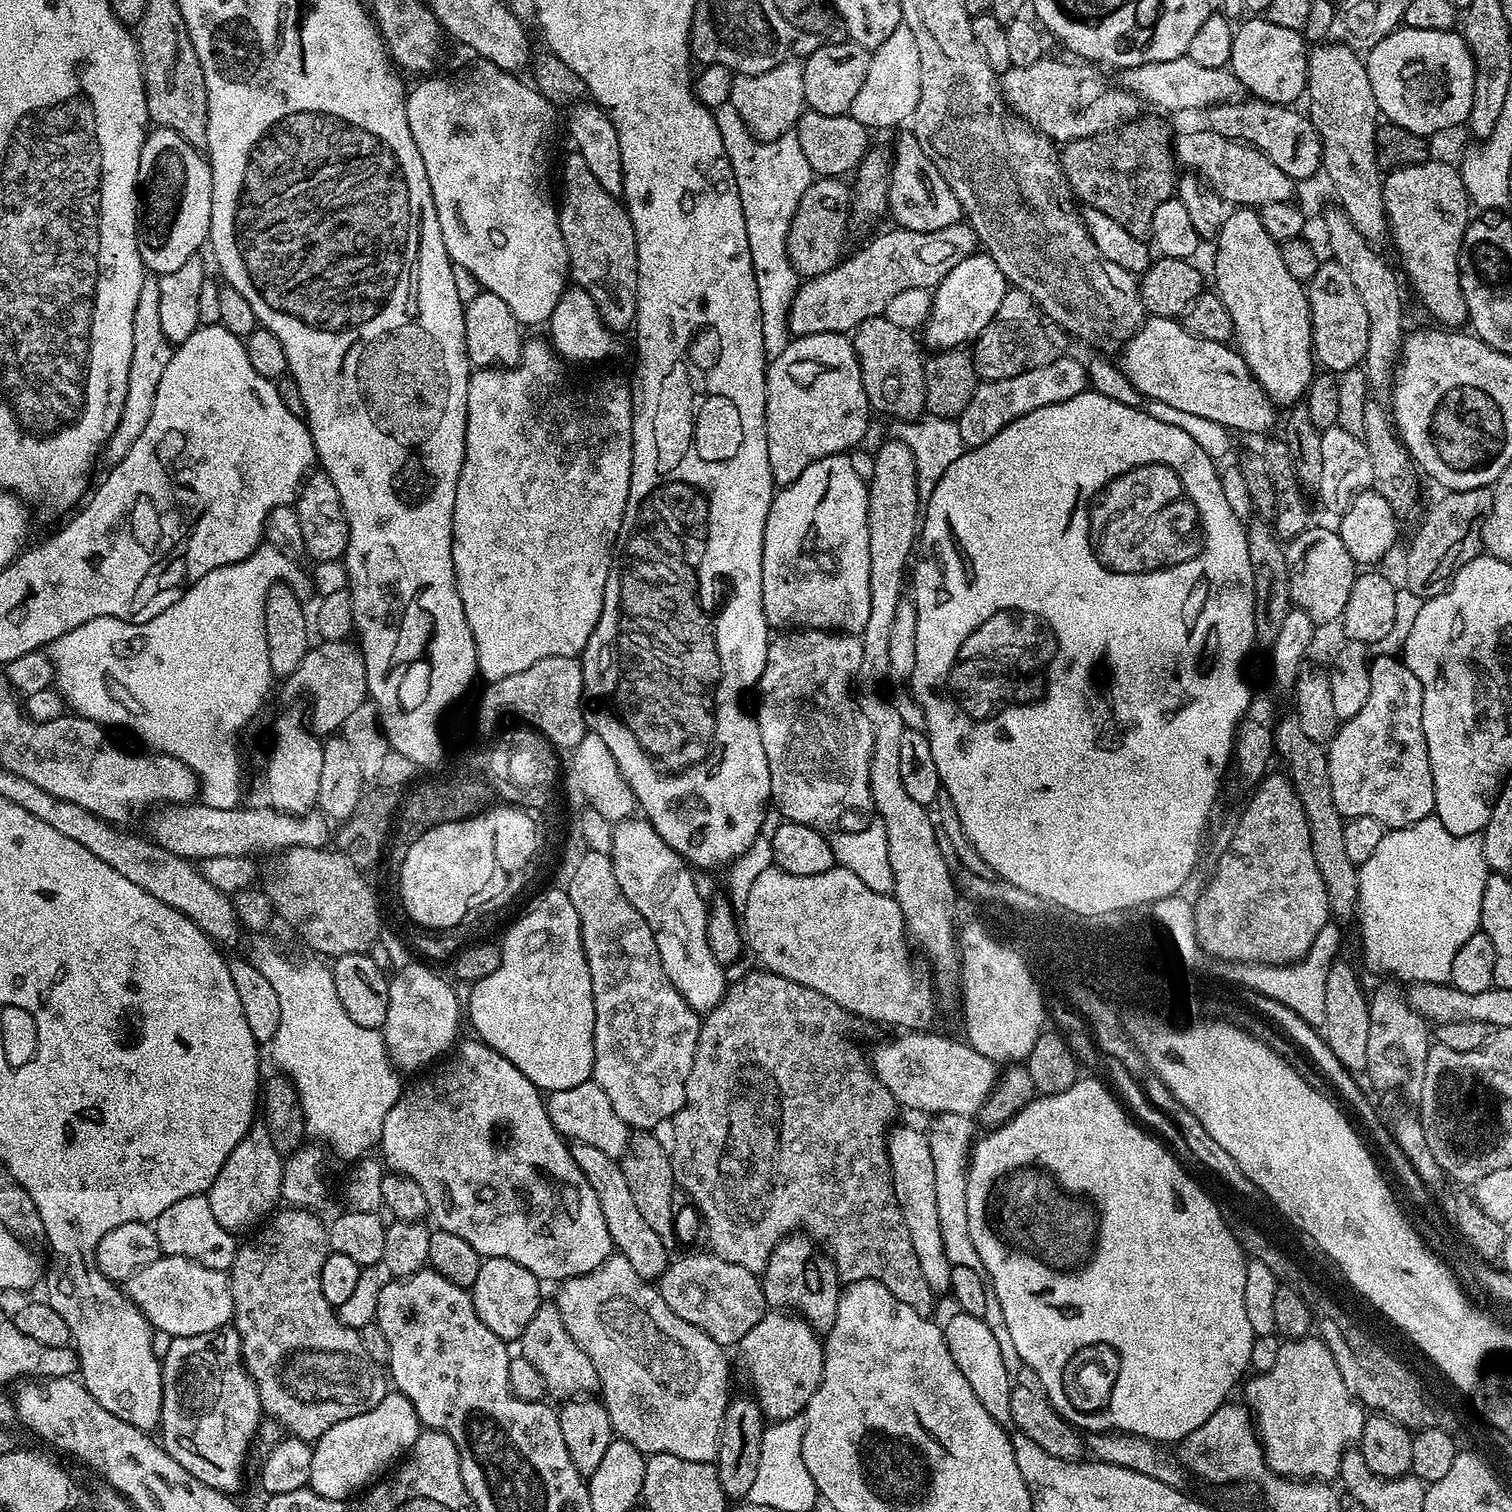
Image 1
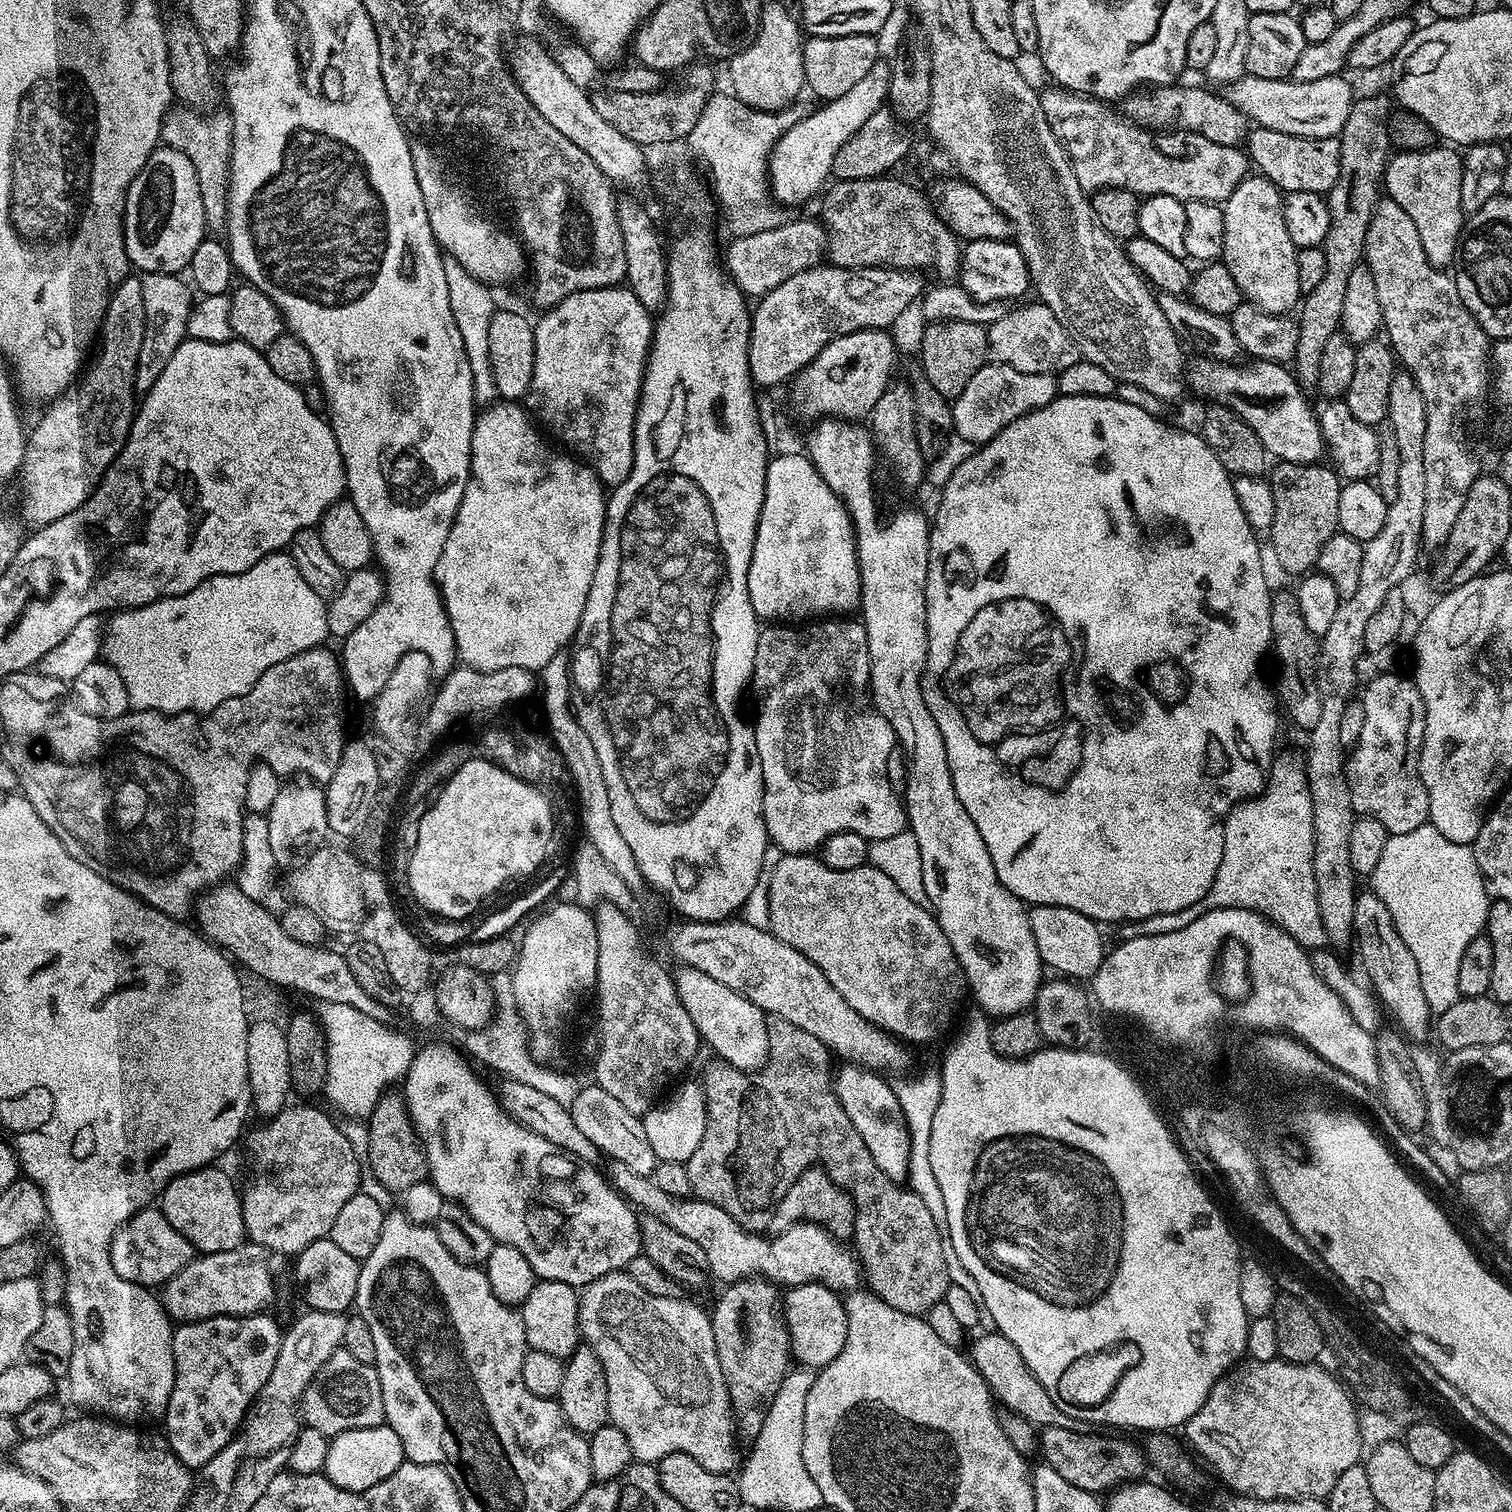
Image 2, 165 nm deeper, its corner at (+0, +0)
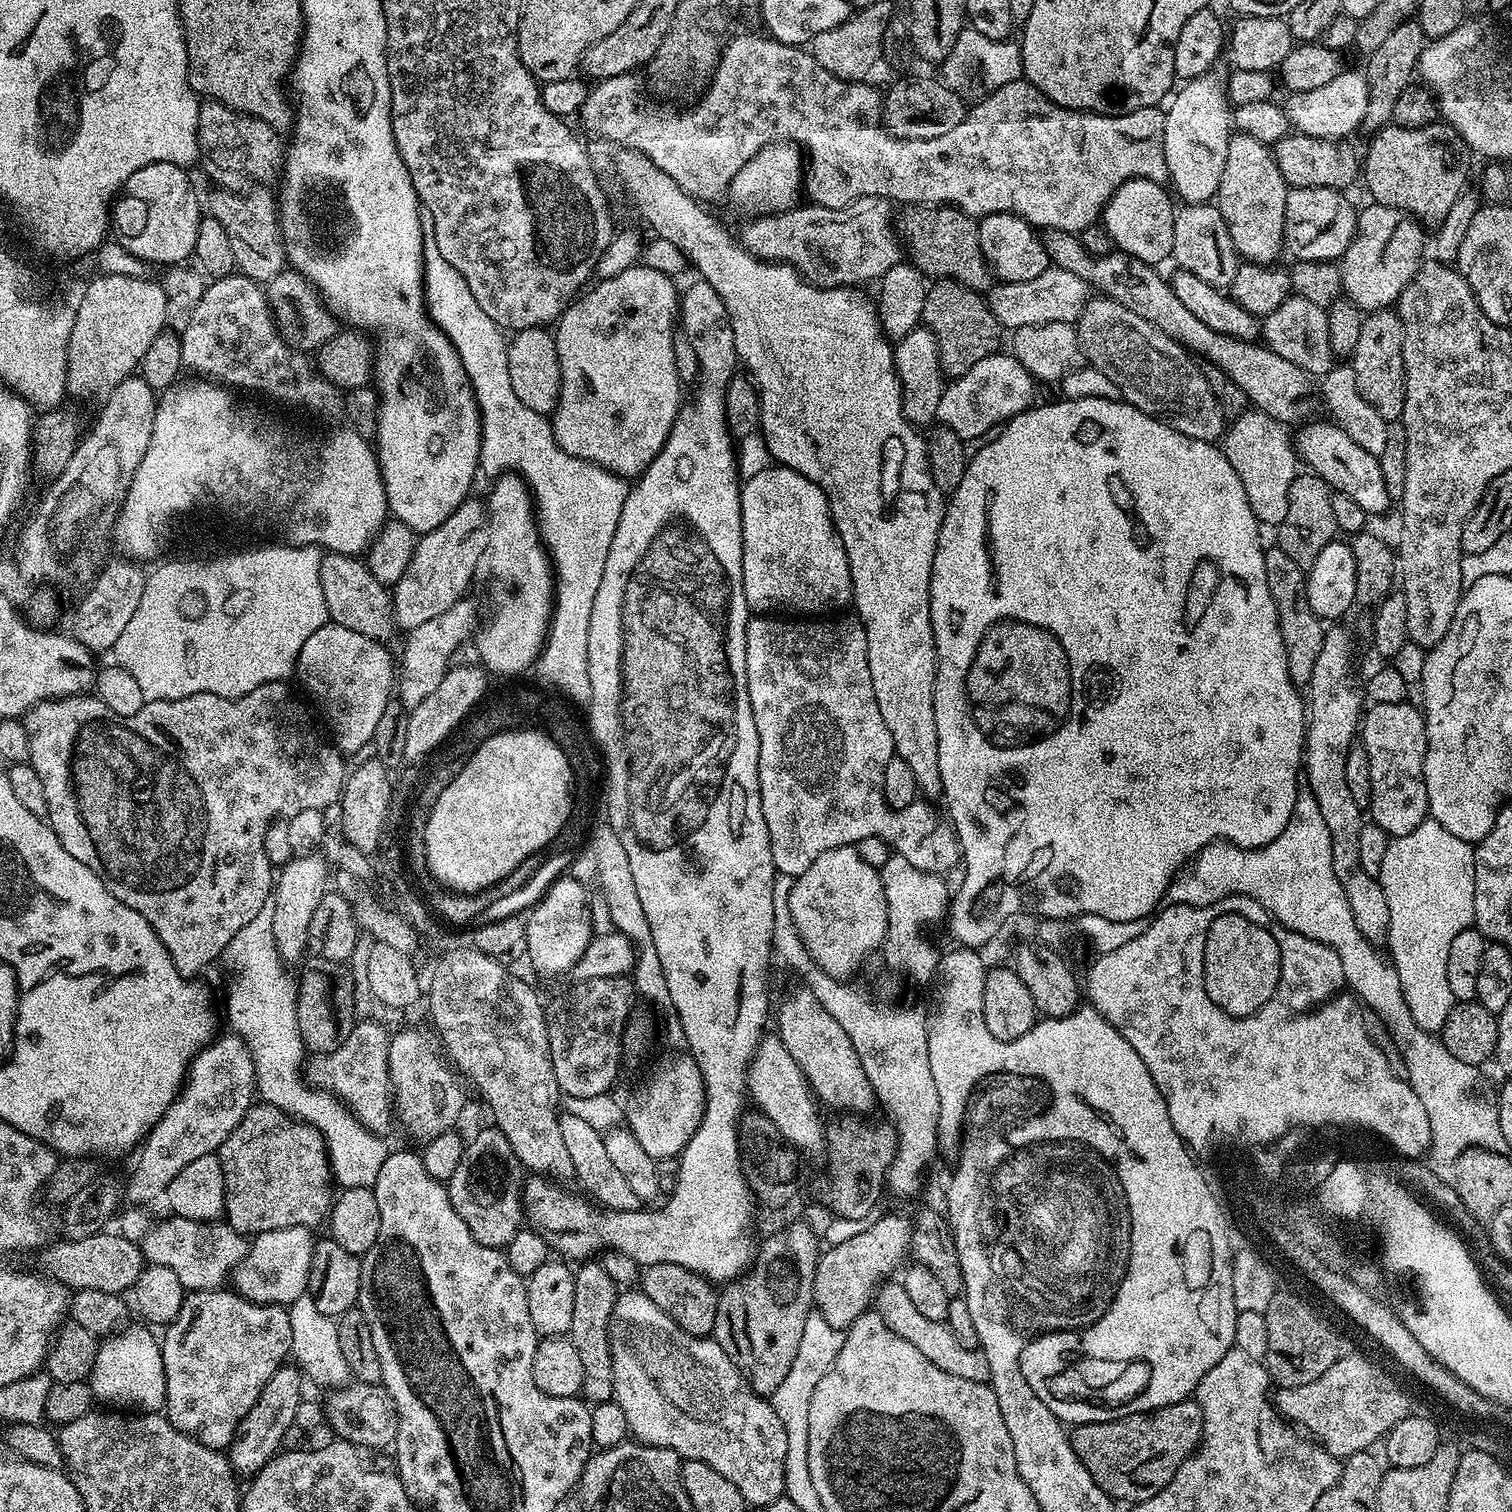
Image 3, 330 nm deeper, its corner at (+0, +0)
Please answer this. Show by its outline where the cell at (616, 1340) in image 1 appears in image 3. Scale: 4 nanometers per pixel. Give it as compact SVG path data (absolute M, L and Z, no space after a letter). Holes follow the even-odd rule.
M624 1290L617 1295L608 1333L610 1334L610 1354L612 1355L612 1399L618 1406L622 1406L622 1411L626 1413L628 1431L639 1443L673 1448L684 1460L697 1460L706 1462L706 1466L714 1466L714 1470L718 1470L718 1474L722 1474L722 1478L734 1482L734 1486L738 1486L738 1490L742 1490L745 1505L772 1504L776 1499L781 1499L784 1496L786 1426L782 1426L782 1418L778 1418L771 1399L759 1396L757 1392L752 1391L752 1388L744 1380L743 1374L736 1369L734 1362L730 1362L726 1350L722 1350L722 1346L718 1346L715 1338L686 1334L682 1330L682 1326L678 1326L678 1322L674 1322L674 1318L670 1318L670 1314L666 1314L666 1310L658 1310L658 1306L654 1306L654 1302L650 1302L650 1298L642 1290Z

